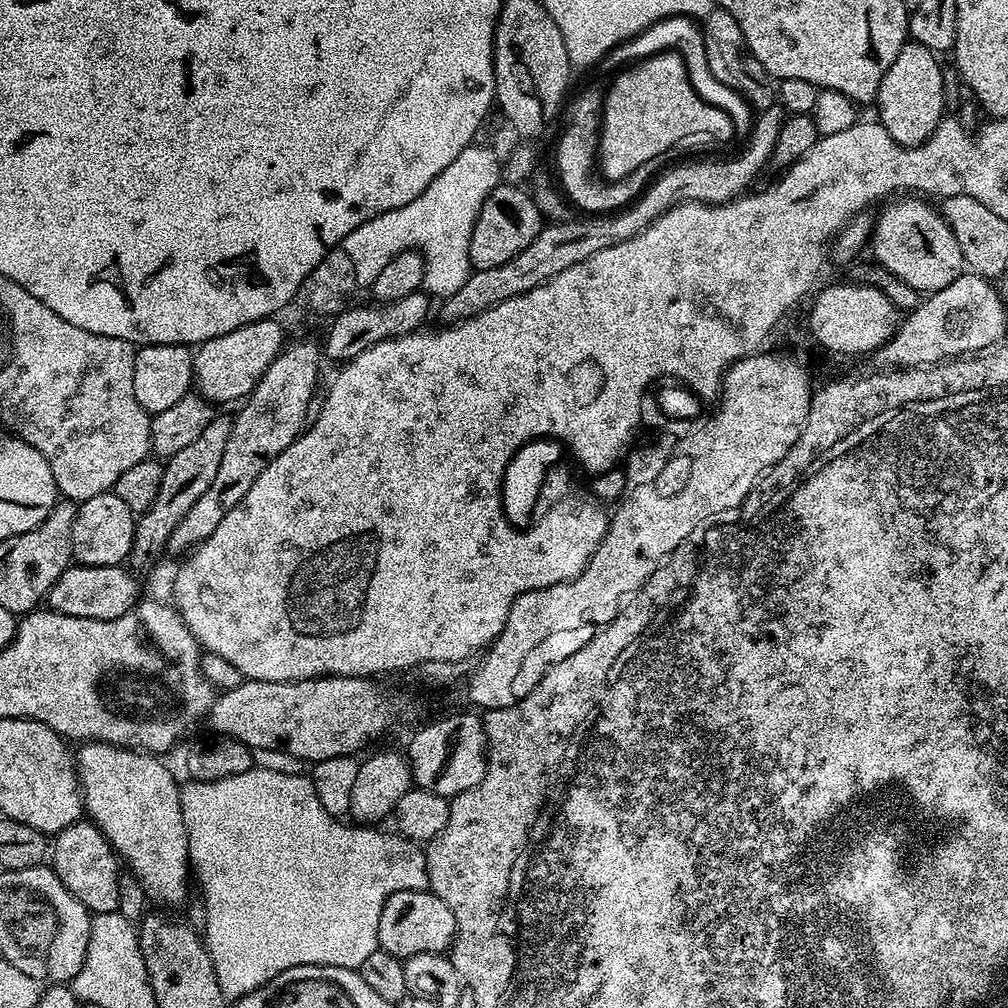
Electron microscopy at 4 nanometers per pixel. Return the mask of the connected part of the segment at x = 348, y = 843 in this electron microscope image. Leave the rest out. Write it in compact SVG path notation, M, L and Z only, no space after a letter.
M254 766L242 774L234 774L230 778L217 780L189 779L180 789L180 805L184 815L184 825L188 831L188 854L194 865L194 872L200 875L200 888L204 891L202 909L202 939L212 958L212 968L216 972L216 980L220 990L228 998L239 998L248 992L260 988L268 980L272 980L282 970L293 968L299 964L325 964L339 968L359 969L370 954L378 950L378 918L382 914L384 899L390 894L402 890L424 890L429 887L428 858L425 849L415 840L407 836L388 832L375 832L372 826L353 826L343 824L343 819L332 816L324 808L311 779L304 774L282 774L278 770L266 770Z

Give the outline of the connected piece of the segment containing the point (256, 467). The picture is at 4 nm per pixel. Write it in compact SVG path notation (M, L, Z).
M300 340L297 344L290 344L260 375L256 389L243 401L244 409L238 414L235 413L230 442L226 442L226 450L222 454L222 466L218 466L218 478L214 478L212 488L206 490L206 494L202 494L202 498L198 498L198 502L185 514L182 522L178 522L178 526L174 526L168 539L169 549L181 548L184 554L188 554L203 544L206 538L210 538L210 534L214 534L214 530L218 530L218 522L222 522L224 515L246 498L250 486L254 486L254 482L258 482L258 474L262 474L262 470L266 470L266 466L270 466L270 462L274 458L278 458L278 454L282 454L282 450L286 450L286 446L290 446L305 427L306 421L309 419L308 402L312 398L312 383L315 382L316 371L320 368L319 360L322 360L322 350L317 341L315 344L312 340Z

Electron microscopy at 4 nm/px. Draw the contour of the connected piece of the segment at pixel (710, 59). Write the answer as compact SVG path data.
M713 6L702 17L702 35L710 74L714 74L714 78L718 78L722 86L737 92L747 102L748 107L756 112L766 110L771 104L777 103L778 92L774 87L773 76L764 69L762 62L758 62L758 58L754 58L742 34L742 26L738 26L738 18L734 18L730 10Z

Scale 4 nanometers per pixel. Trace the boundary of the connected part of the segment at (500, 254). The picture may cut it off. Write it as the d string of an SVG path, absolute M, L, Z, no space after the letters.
M500 182L486 197L481 212L474 222L473 233L470 234L469 262L473 269L502 266L502 262L510 262L514 254L522 254L534 238L538 238L540 229L545 227L546 220L532 200L532 193L523 187L507 182Z

